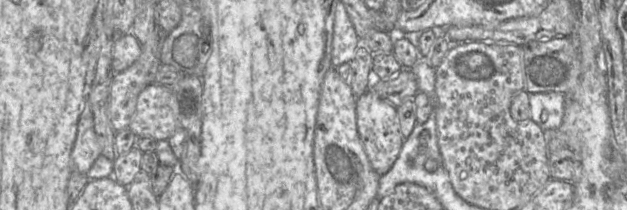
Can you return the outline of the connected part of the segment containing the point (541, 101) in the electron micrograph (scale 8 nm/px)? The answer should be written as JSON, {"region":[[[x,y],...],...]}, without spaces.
{"region":[[[559,92],[530,93],[530,120],[542,130],[559,129],[565,112],[565,94]]]}

